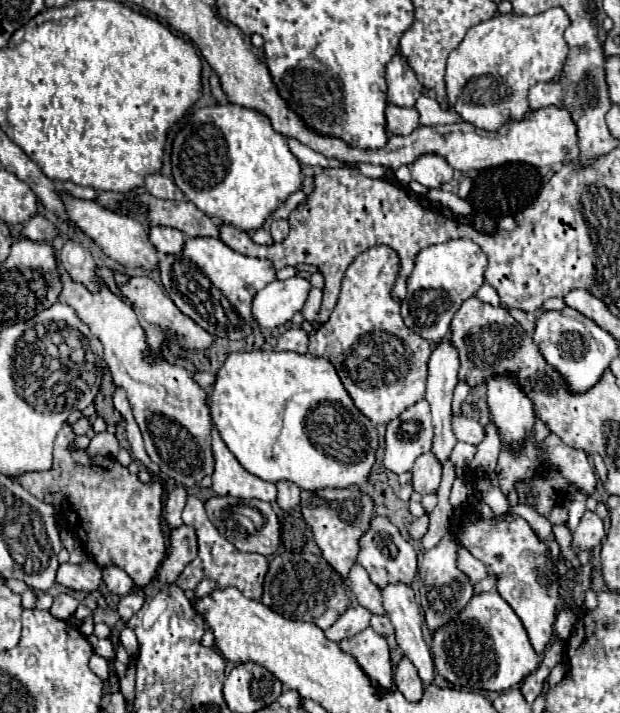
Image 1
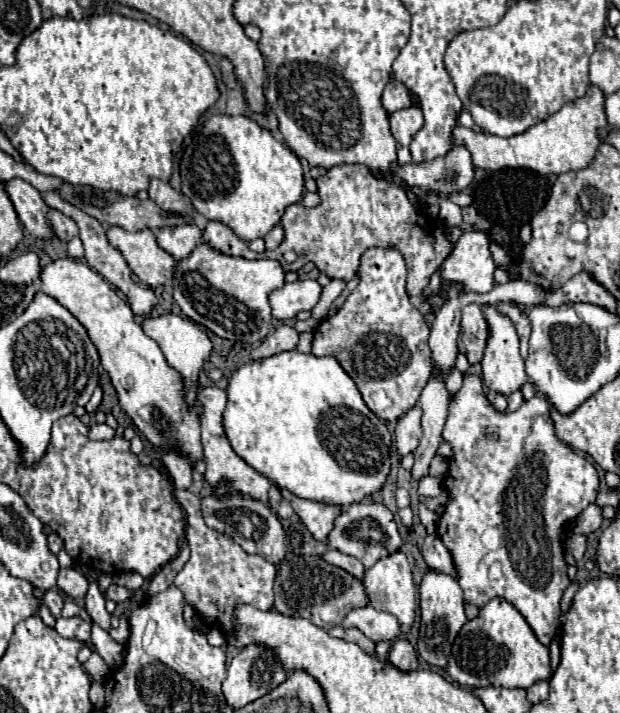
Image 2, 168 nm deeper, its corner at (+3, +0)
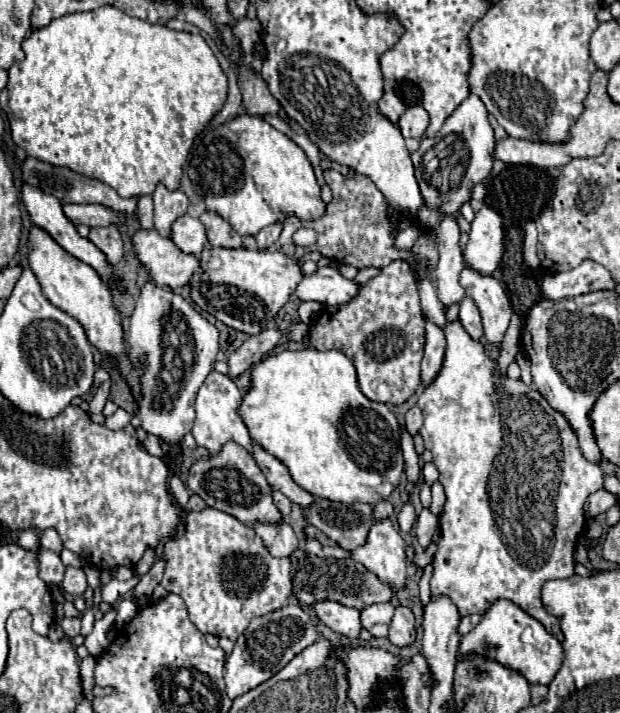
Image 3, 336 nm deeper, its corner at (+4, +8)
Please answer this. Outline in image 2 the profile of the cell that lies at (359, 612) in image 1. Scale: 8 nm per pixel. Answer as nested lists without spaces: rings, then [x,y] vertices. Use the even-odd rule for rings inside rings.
[[[370,604],[364,606],[364,608],[352,610],[344,618],[342,626],[344,628],[358,628],[358,630],[362,630],[372,642],[382,642],[382,640],[392,642],[398,636],[402,636],[398,620],[392,614],[388,614],[388,612],[380,612],[380,610],[372,608]]]

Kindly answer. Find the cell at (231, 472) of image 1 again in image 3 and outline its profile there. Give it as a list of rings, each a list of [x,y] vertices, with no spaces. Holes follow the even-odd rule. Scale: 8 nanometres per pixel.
[[[211,370],[209,376],[205,378],[203,386],[197,392],[197,400],[195,400],[197,418],[195,418],[195,424],[193,424],[193,430],[191,430],[195,442],[199,446],[203,446],[209,452],[209,456],[217,456],[221,452],[223,444],[227,444],[227,442],[235,442],[241,448],[247,448],[249,454],[253,454],[251,452],[253,442],[249,438],[249,432],[247,432],[243,420],[237,416],[239,402],[241,402],[241,392],[233,384],[233,380],[229,376],[225,376],[225,374],[219,374],[219,372]]]

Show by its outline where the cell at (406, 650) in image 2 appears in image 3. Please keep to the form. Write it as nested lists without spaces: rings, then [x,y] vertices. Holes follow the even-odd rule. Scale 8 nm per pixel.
[[[397,606],[389,628],[389,640],[397,648],[407,648],[415,642],[415,618],[407,606]]]

